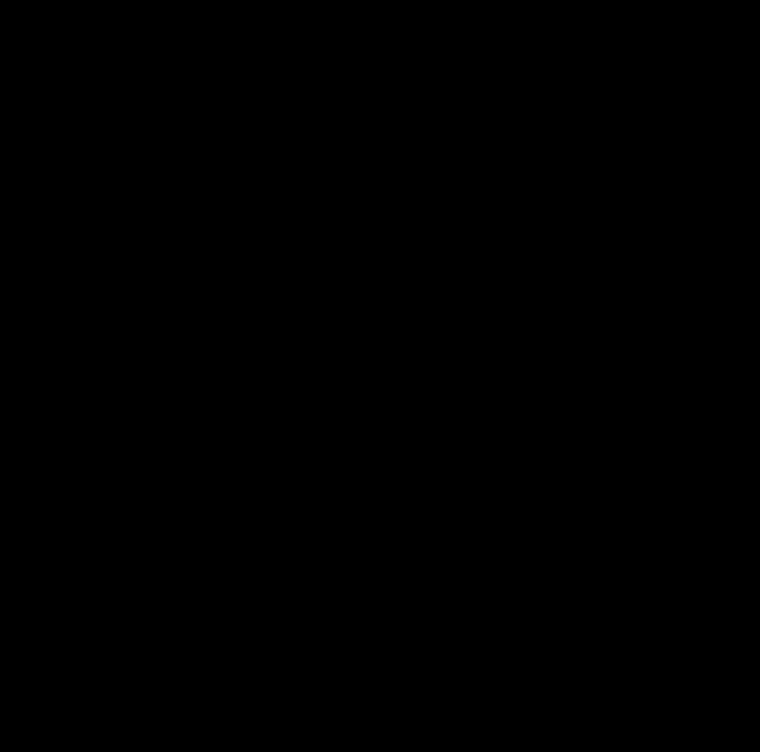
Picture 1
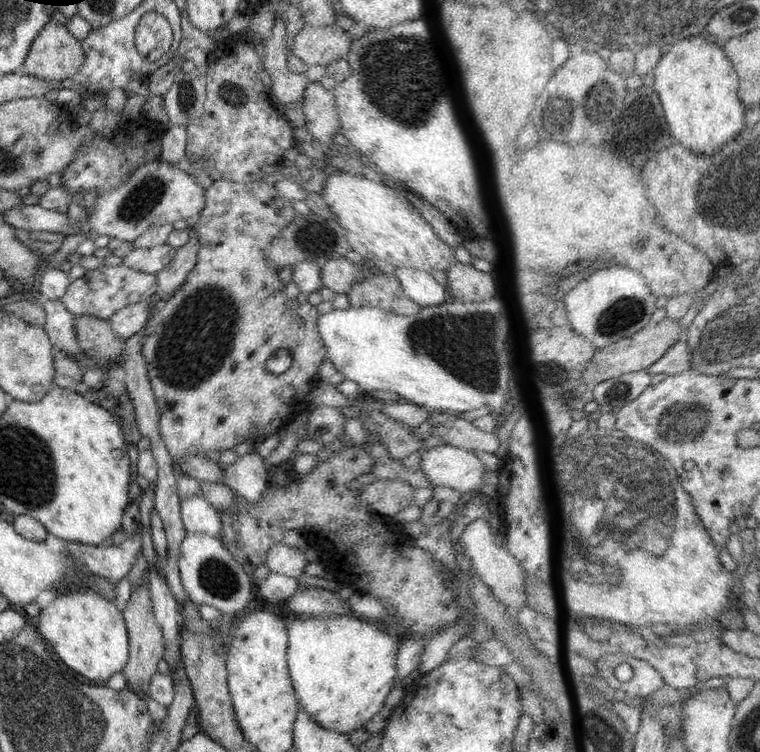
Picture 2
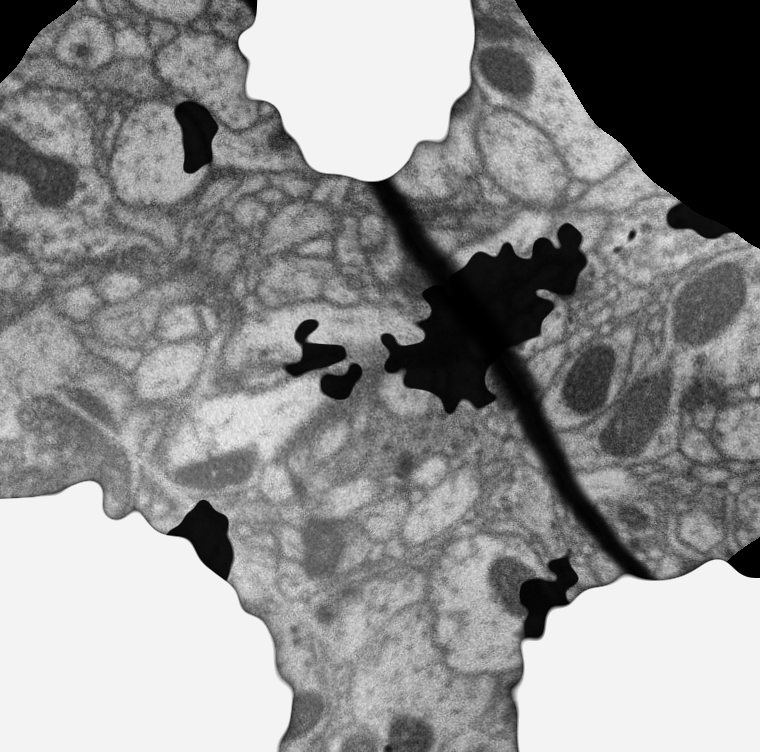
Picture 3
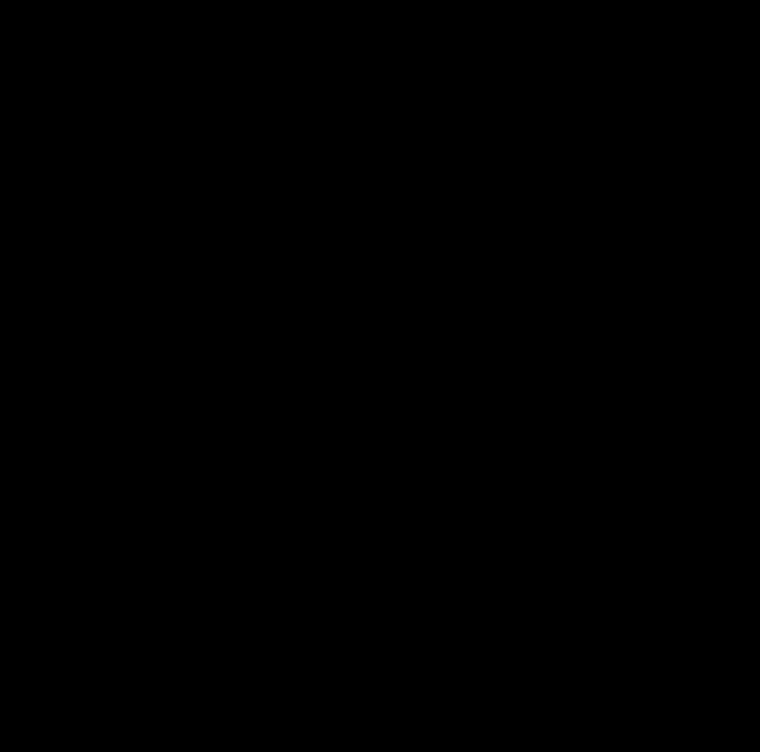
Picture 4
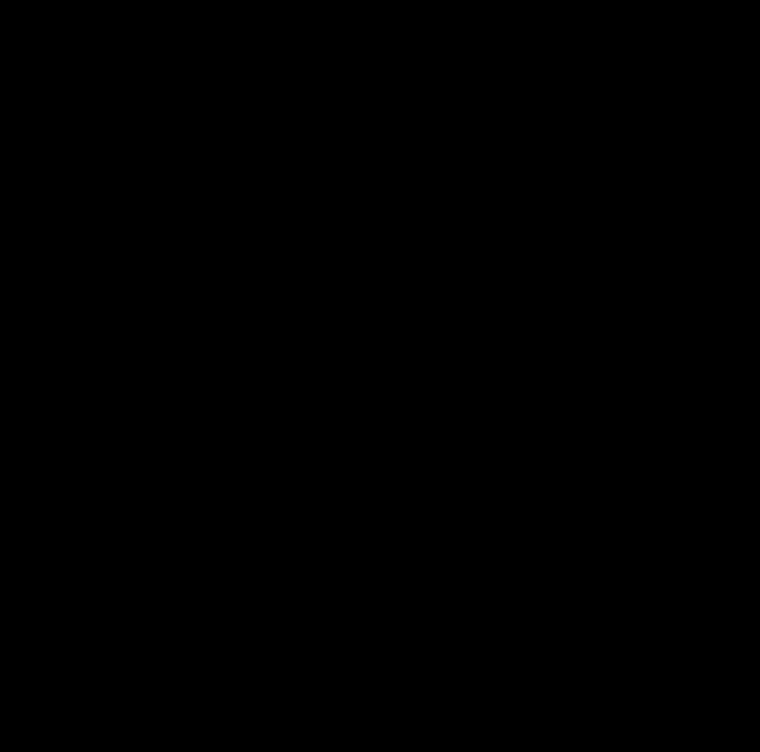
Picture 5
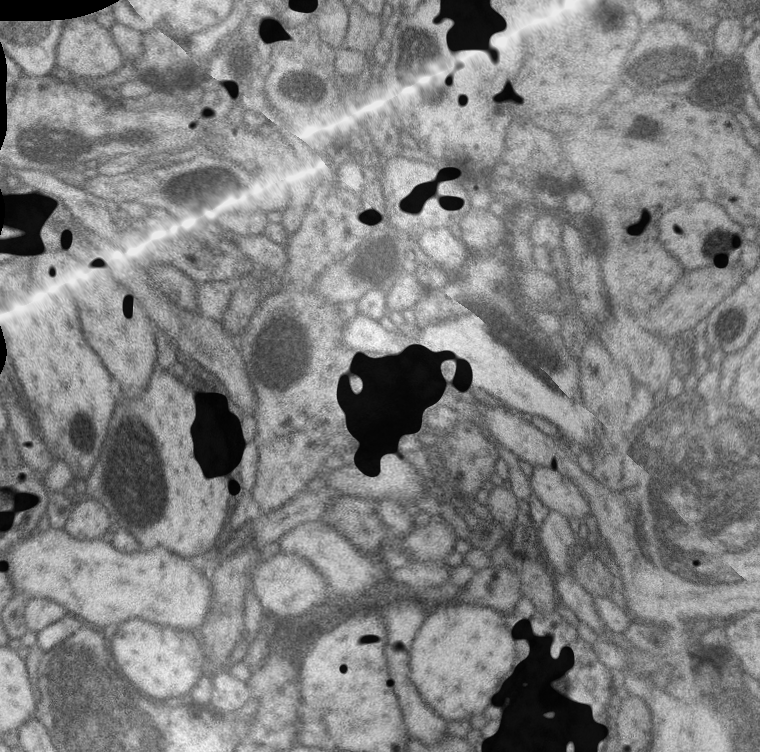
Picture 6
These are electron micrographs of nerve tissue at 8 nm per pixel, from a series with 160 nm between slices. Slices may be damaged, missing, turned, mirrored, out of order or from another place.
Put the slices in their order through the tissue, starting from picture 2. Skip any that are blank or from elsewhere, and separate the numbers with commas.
2, 6, 3

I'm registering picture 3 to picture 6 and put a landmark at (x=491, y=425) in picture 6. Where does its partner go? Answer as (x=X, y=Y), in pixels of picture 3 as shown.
(x=292, y=322)

